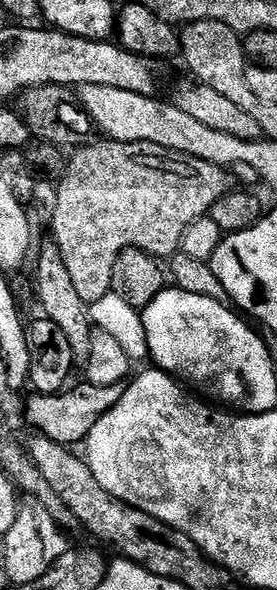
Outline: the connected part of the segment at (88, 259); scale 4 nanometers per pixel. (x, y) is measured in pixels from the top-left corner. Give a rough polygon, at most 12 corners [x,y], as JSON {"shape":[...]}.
{"shape":[[153,143],[74,150],[51,233],[88,303],[233,189]]}

